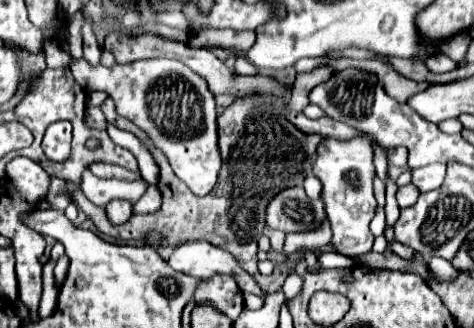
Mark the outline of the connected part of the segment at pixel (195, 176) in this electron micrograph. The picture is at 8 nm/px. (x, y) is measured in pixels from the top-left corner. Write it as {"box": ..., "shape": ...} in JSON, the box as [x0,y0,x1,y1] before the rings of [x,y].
{"box":[70,59,222,195],"shape":[[[86,59],[70,63],[74,79],[86,91],[106,91],[122,117],[138,125],[168,157],[174,173],[194,195],[208,195],[218,179],[222,159],[218,149],[216,103],[206,81],[176,59],[140,59],[128,65],[92,67]]]}

